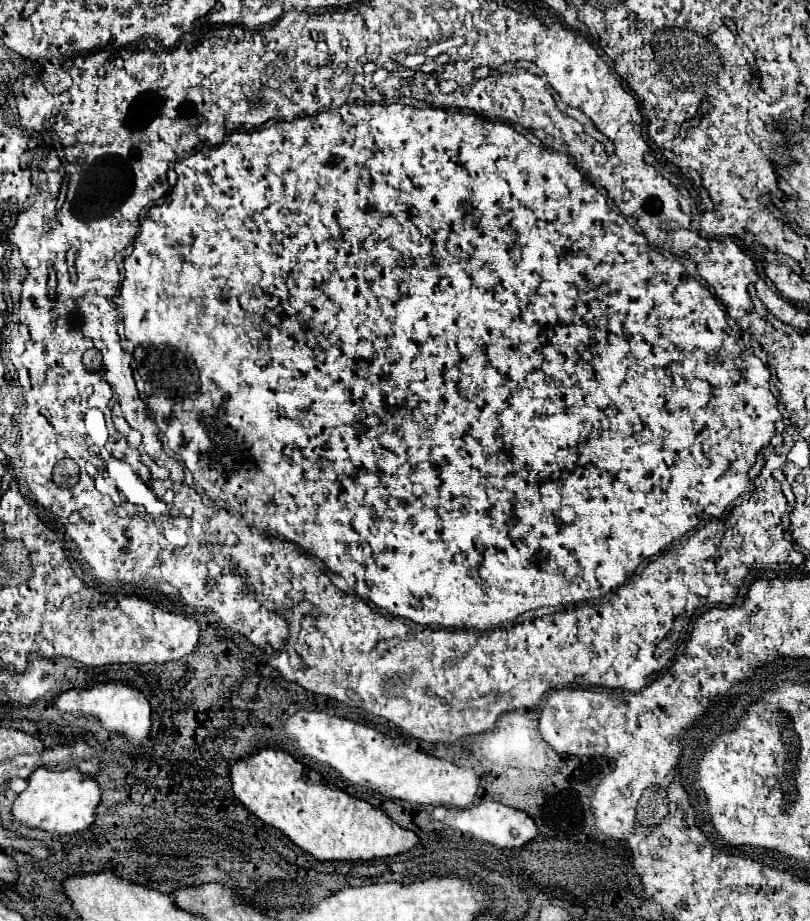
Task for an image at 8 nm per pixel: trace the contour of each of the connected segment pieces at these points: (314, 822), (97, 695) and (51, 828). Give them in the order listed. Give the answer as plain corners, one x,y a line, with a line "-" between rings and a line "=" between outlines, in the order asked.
274,747
258,749
246,759
230,761
234,795
264,823
280,829
302,851
320,861
328,859
380,859
404,853
418,845
418,837
396,825
384,811
320,781
320,773
306,769
290,753
=
100,683
88,689
70,689
62,693
54,705
62,711
94,715
108,731
122,733
134,743
142,743
150,735
150,703
138,689
128,683
=
36,769
28,777
28,787
18,795
12,805
12,815
30,827
44,829
52,835
72,835
88,829
96,817
96,805
100,803
98,783
80,769

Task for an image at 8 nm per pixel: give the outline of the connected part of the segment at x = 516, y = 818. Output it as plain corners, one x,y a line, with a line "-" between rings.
482,801
470,809
450,809
450,807
434,807
432,809
432,817
454,827
460,829
462,833
470,833
476,839
488,841
496,847
522,847
524,843
532,841
538,835
538,827
532,821
532,817
528,817
524,811
520,809
512,809
506,807
502,803
496,801

